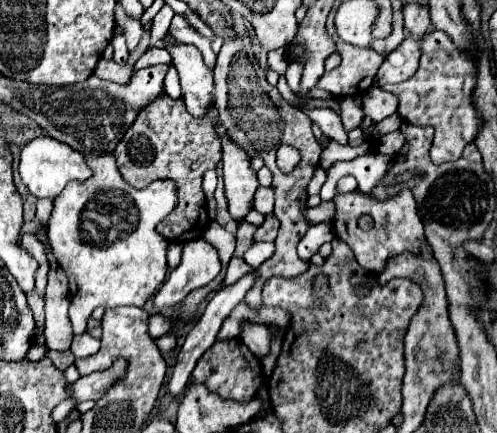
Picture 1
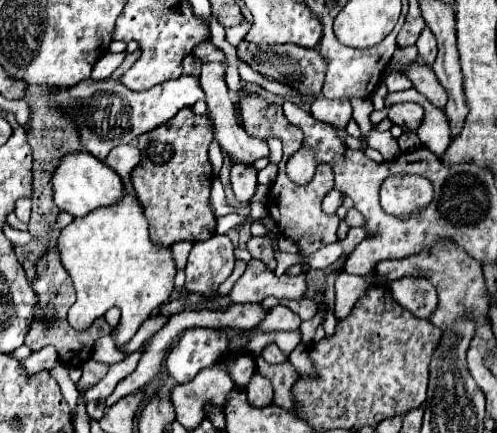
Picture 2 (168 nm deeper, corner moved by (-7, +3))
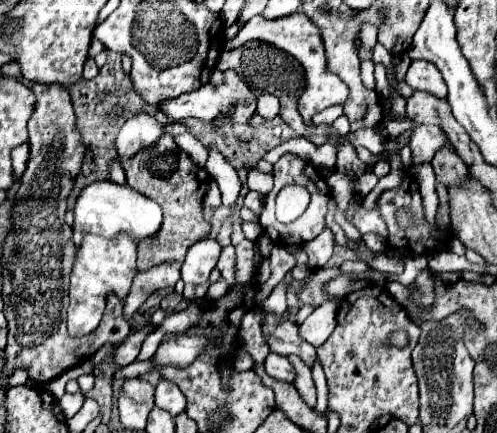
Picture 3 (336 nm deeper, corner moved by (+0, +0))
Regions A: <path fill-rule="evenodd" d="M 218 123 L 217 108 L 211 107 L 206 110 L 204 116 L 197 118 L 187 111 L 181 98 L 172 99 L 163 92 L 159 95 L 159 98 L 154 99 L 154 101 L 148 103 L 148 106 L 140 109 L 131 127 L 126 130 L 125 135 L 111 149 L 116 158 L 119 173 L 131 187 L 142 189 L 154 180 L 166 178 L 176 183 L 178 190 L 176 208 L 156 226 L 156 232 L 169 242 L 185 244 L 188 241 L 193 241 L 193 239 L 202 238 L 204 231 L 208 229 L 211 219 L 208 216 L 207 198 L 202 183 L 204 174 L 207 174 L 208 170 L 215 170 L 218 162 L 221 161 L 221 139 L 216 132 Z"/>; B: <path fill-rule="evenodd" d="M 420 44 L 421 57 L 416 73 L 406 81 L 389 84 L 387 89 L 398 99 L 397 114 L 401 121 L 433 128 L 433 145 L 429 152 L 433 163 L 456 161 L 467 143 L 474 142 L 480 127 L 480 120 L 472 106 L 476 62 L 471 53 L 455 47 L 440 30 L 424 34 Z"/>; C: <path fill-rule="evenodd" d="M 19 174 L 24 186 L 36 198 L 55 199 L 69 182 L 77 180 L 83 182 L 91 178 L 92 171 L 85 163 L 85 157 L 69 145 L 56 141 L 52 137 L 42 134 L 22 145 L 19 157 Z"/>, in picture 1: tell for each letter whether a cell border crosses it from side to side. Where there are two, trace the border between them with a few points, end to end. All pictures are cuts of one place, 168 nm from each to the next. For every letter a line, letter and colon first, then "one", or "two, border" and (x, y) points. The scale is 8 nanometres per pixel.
A: one
B: one
C: one

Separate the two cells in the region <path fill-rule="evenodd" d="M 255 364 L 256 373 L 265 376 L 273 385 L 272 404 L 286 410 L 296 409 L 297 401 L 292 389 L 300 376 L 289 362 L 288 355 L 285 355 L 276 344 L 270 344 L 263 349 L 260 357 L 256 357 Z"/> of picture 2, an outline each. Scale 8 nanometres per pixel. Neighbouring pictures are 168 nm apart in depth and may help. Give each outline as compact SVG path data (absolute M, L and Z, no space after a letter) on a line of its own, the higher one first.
M270 344L264 348L260 357L264 358L268 364L282 364L288 360L288 355L285 355L276 344Z
M256 357L255 364L256 373L265 376L273 385L272 404L286 410L296 409L297 401L292 389L300 376L289 359L282 364L268 364L264 358Z

